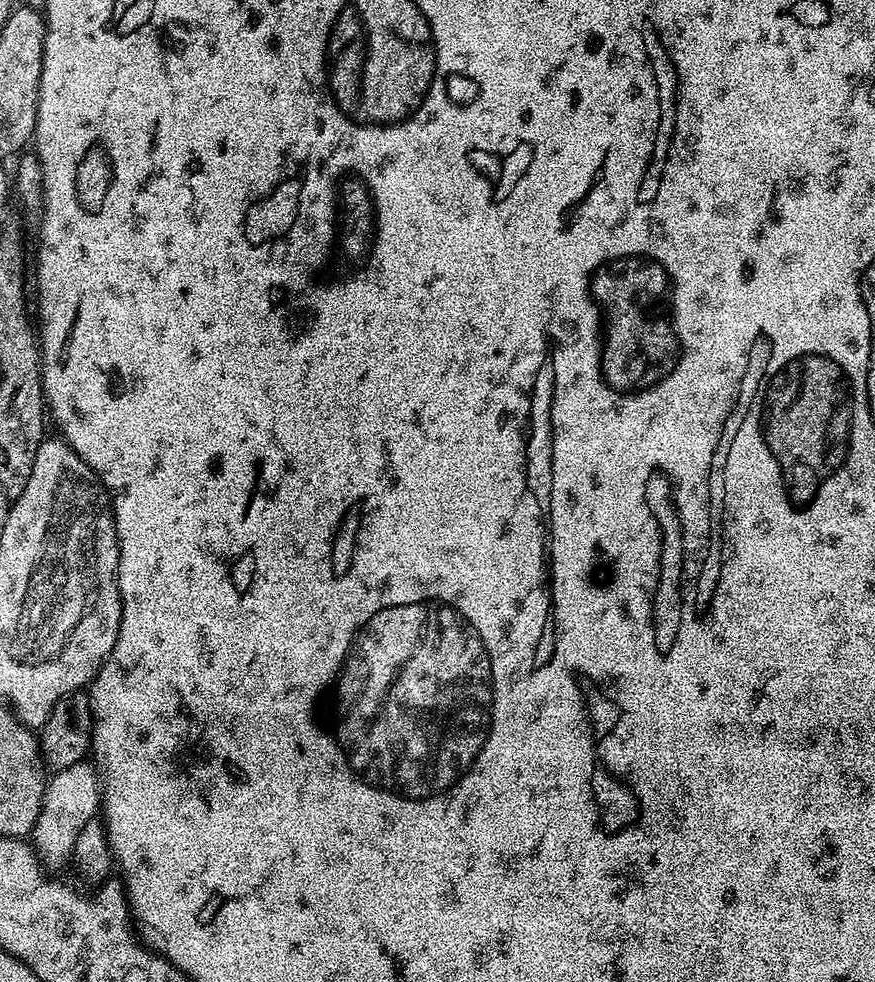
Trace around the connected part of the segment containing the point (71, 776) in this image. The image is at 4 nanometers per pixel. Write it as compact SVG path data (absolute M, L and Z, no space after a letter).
M81 762L55 773L47 781L42 810L34 826L30 843L45 869L56 870L72 860L72 851L86 822L98 816L102 808L102 777L91 763Z

